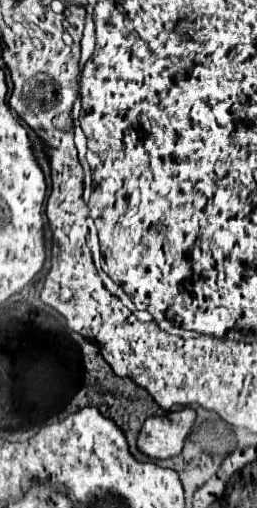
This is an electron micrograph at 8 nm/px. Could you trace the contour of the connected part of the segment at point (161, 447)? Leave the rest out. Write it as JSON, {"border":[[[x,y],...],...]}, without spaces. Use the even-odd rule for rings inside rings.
{"border":[[[191,408],[147,418],[139,432],[137,448],[149,458],[177,456],[183,450],[183,442],[191,432],[193,422],[195,412]]]}

